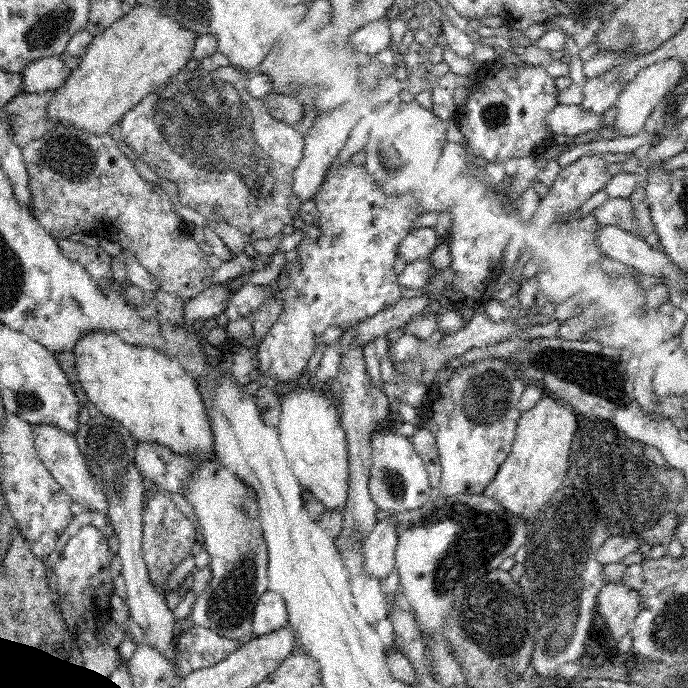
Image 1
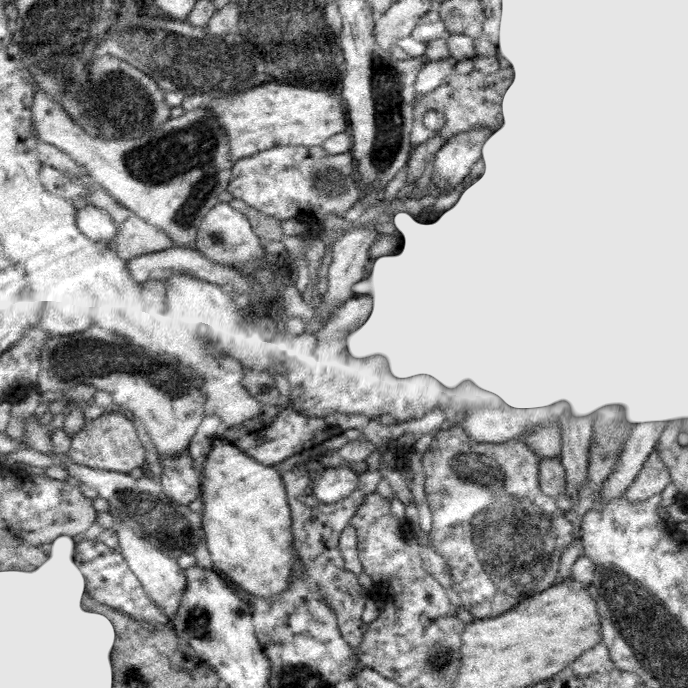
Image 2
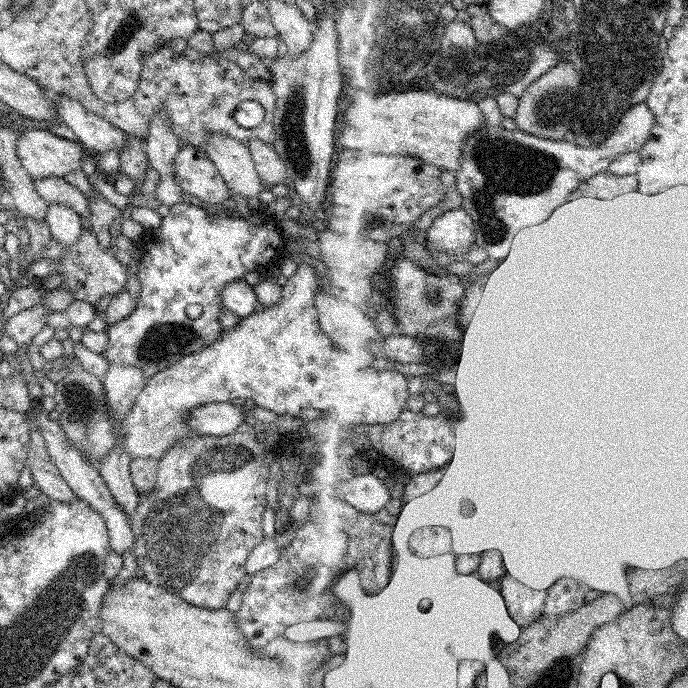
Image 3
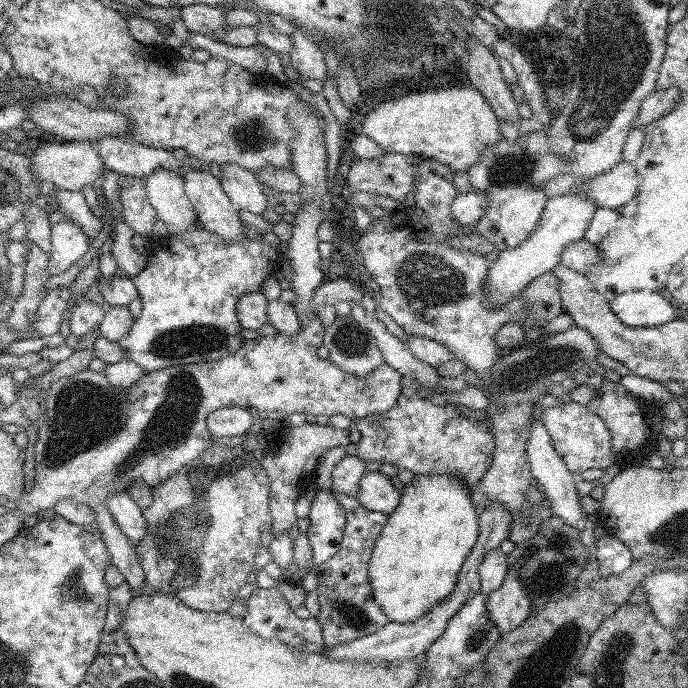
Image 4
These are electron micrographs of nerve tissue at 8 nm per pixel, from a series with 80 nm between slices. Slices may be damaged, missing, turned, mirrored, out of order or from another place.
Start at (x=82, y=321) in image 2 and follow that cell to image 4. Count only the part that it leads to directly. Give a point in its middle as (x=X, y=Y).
(x=643, y=309)

